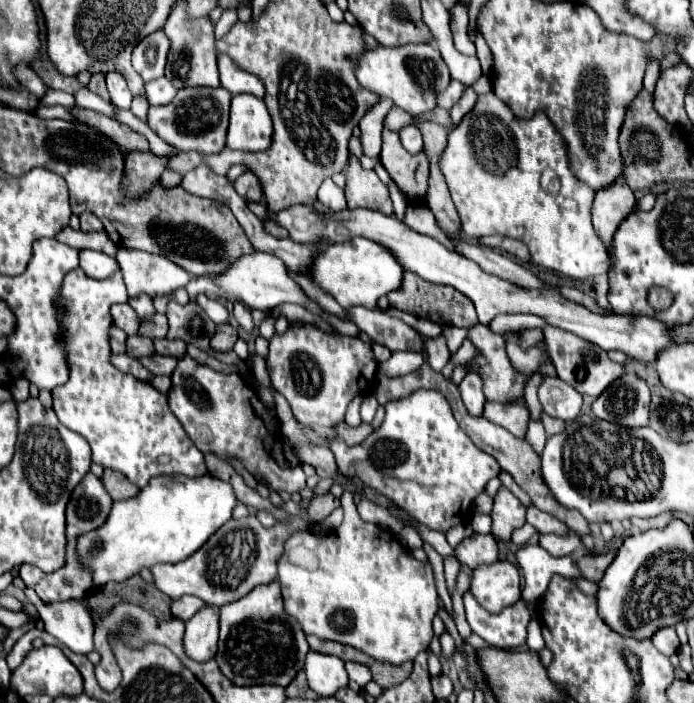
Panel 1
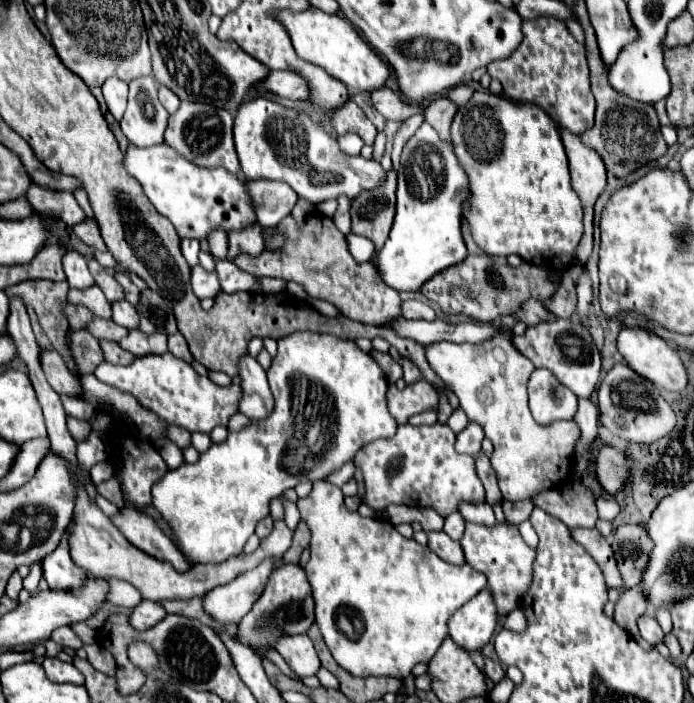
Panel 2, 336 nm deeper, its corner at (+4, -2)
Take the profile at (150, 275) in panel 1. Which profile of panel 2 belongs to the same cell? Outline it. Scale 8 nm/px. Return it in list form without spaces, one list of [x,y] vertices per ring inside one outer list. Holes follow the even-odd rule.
[[[195,266],[193,268],[191,284],[193,284],[193,292],[195,292],[195,296],[199,300],[215,298],[221,292],[221,284],[219,284],[219,278],[217,278],[217,272],[207,272],[203,266]]]

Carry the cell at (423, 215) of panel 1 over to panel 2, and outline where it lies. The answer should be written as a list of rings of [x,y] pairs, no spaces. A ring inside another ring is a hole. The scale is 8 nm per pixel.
[[[349,234],[347,236],[347,244],[349,244],[349,252],[351,256],[361,264],[361,262],[367,262],[373,254],[373,244],[367,240],[367,238],[361,238],[361,236],[355,236],[355,234]]]

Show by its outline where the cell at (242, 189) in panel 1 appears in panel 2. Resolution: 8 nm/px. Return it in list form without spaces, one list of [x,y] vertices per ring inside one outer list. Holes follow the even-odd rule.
[[[255,224],[253,228],[247,228],[243,232],[231,232],[229,234],[227,258],[233,260],[233,256],[239,256],[241,252],[245,252],[249,256],[259,256],[263,252],[263,236],[261,236],[259,224]]]

